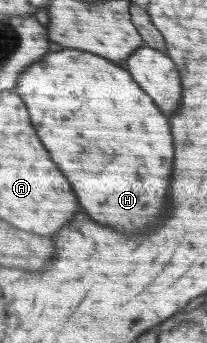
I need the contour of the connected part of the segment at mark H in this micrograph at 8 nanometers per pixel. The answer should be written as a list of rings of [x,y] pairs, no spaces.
[[[62,49],[30,65],[30,69],[20,75],[16,93],[28,101],[28,113],[32,113],[32,121],[38,125],[36,129],[40,129],[52,161],[56,161],[60,169],[68,173],[68,181],[76,185],[84,211],[92,213],[102,225],[112,225],[122,233],[148,233],[164,219],[164,211],[168,209],[166,195],[174,165],[174,147],[168,119],[122,67],[94,53]]]

